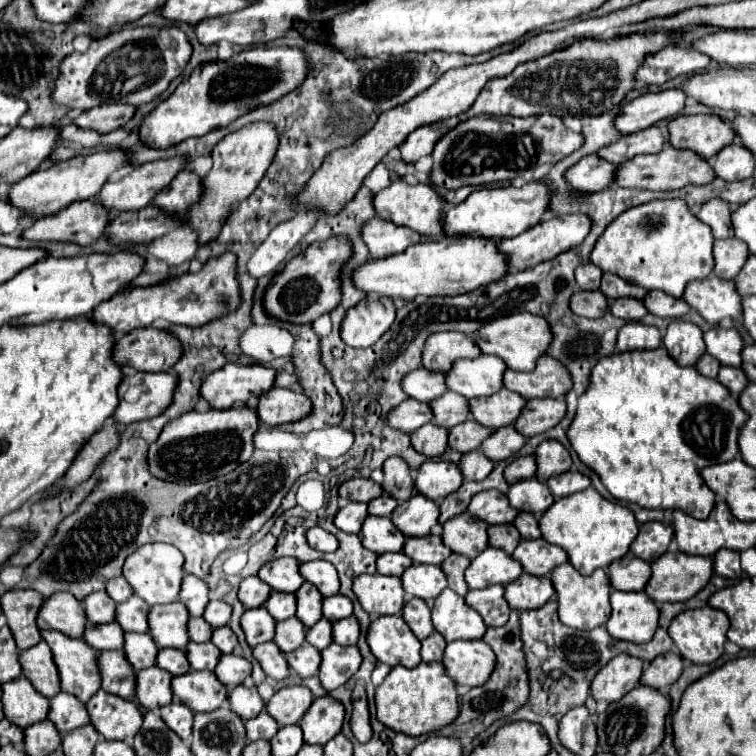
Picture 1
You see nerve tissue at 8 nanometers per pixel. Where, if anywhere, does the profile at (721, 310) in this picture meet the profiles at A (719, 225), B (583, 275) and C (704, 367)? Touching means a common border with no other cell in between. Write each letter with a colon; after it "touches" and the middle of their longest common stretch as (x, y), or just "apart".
A: apart
B: apart
C: apart

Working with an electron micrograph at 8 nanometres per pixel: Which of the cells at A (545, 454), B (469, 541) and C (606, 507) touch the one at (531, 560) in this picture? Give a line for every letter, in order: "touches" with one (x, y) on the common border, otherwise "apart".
A: apart
B: apart
C: touches (557, 546)

